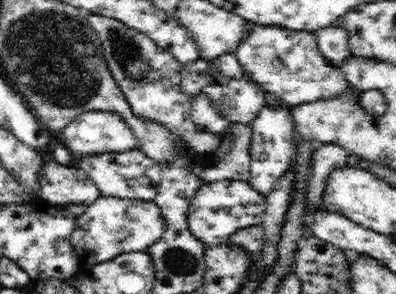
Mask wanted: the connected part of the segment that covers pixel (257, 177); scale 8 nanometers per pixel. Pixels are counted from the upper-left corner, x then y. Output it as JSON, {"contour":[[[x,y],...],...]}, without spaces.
{"contour":[[[265,92],[265,106],[258,116],[251,122],[253,131],[250,139],[250,170],[251,177],[247,183],[260,191],[262,196],[272,192],[278,178],[286,174],[286,170],[293,164],[294,135],[296,134],[290,106],[276,95]]]}

